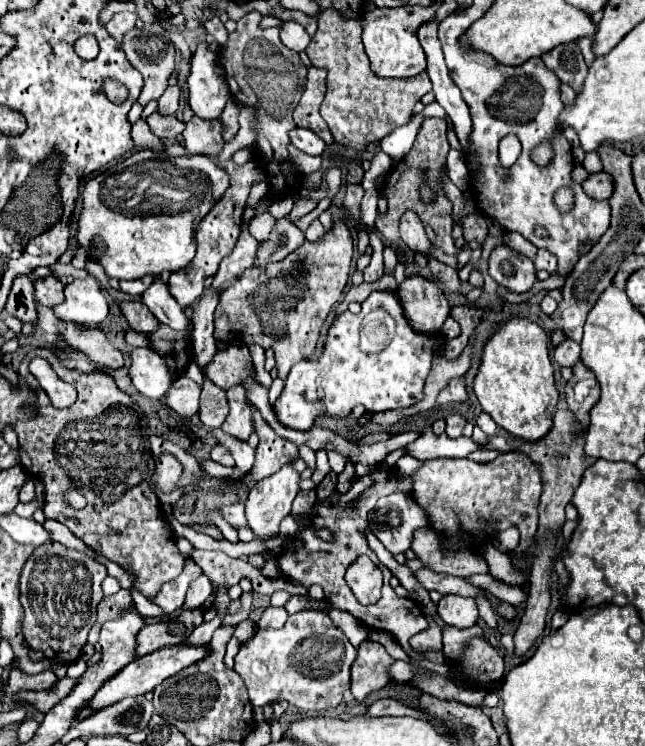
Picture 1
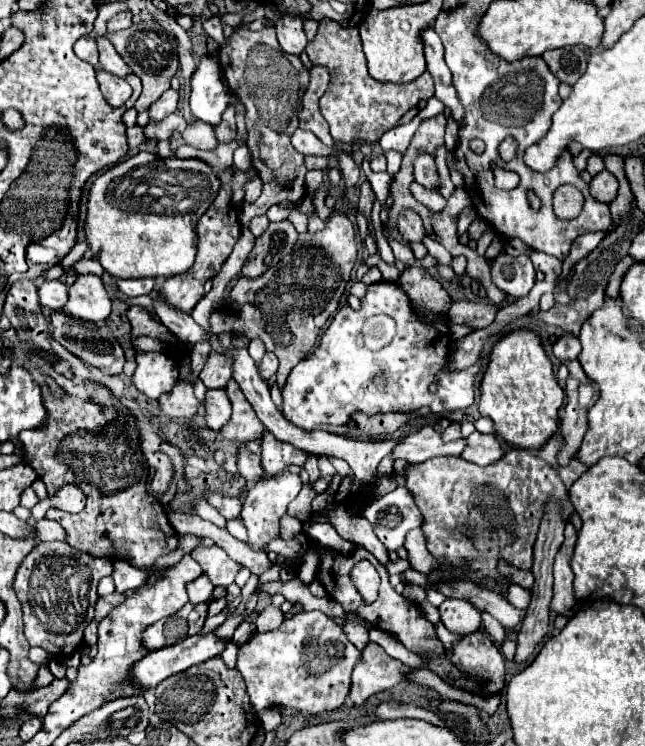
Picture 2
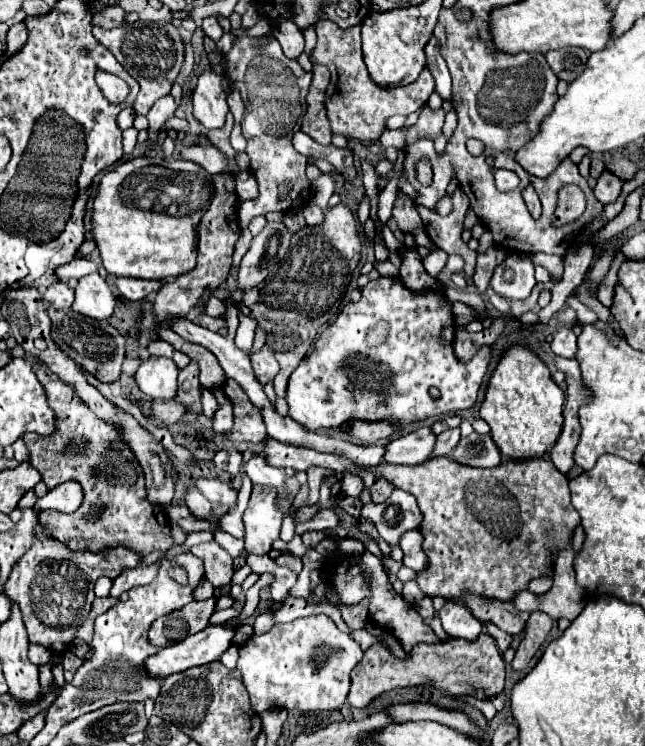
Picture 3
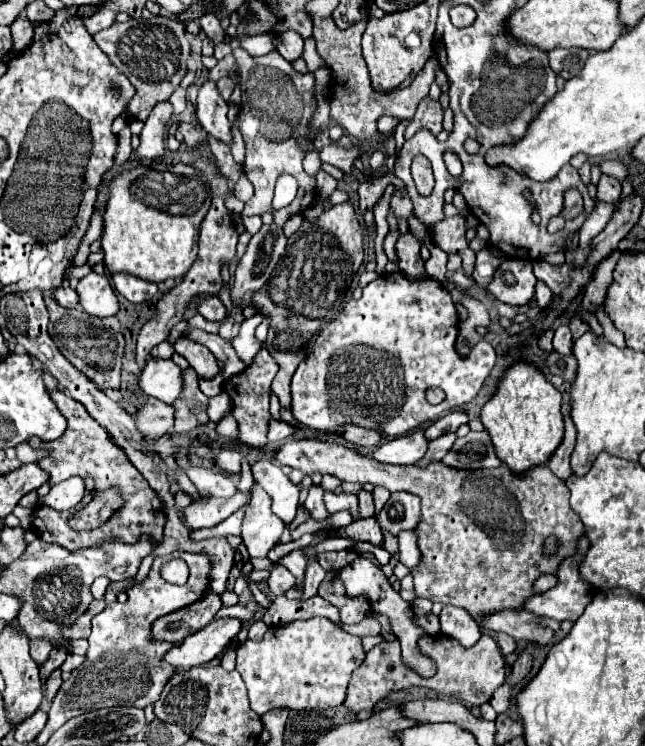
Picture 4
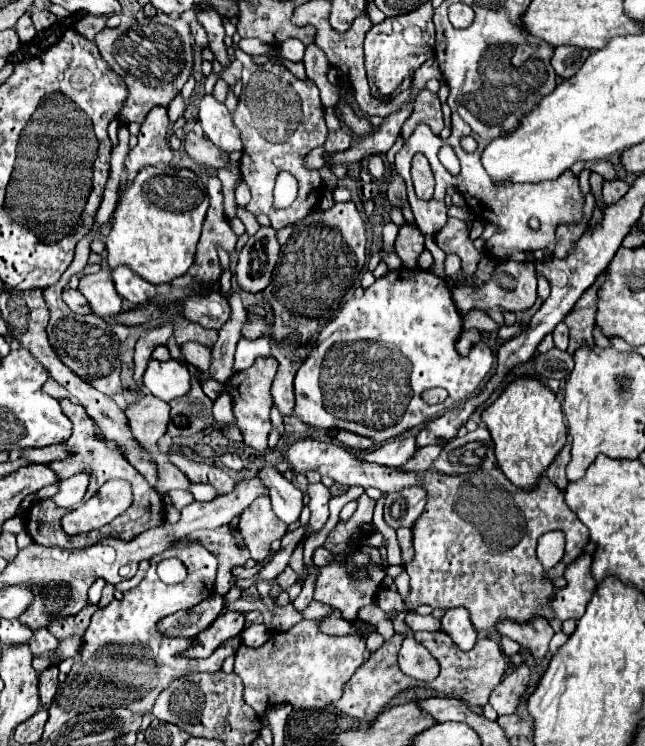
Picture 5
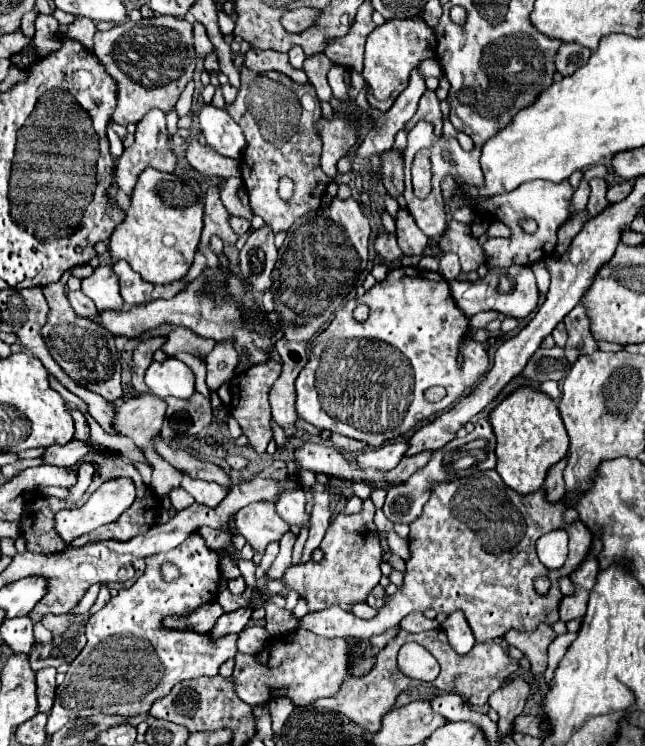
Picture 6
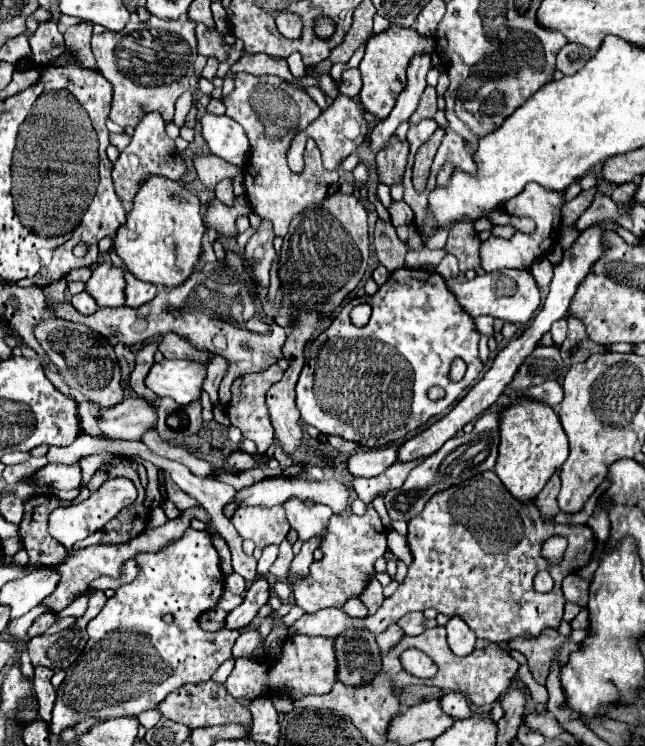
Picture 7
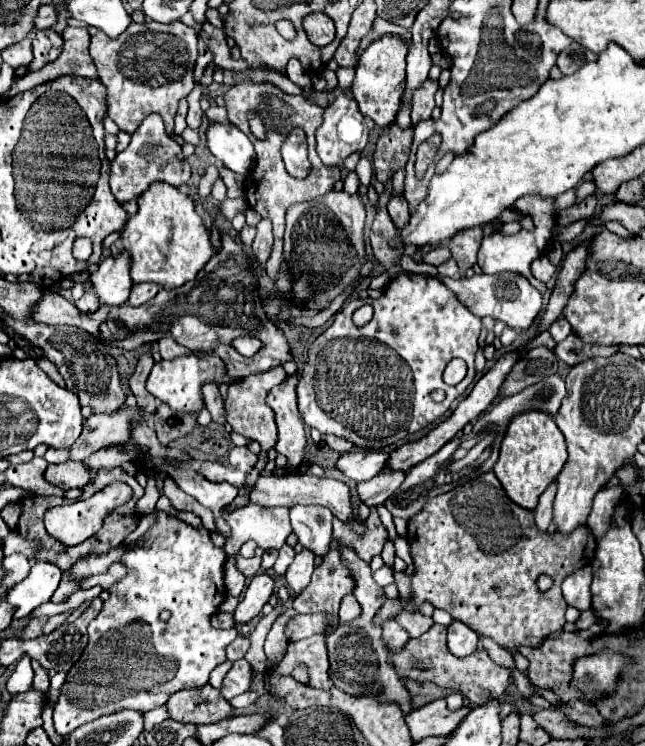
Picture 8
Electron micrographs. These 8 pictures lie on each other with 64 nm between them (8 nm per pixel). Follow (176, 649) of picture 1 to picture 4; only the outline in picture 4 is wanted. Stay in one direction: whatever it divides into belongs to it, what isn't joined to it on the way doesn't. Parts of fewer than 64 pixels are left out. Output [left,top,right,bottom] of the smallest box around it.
[164,618,242,670]

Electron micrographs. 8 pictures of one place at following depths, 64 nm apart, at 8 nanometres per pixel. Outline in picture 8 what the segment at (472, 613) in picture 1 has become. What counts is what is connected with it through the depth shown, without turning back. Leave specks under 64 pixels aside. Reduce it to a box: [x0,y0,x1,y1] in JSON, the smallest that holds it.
[448,620,478,658]

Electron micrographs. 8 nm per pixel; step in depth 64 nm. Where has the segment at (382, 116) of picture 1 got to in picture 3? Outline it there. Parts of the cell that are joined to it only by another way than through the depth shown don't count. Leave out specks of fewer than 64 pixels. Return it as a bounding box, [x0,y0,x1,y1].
[312,18,434,142]

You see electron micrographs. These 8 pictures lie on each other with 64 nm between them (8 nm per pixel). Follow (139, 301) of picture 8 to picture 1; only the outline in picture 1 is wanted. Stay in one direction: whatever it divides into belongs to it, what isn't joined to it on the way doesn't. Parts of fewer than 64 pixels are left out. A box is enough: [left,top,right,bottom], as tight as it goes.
[120,276,154,296]

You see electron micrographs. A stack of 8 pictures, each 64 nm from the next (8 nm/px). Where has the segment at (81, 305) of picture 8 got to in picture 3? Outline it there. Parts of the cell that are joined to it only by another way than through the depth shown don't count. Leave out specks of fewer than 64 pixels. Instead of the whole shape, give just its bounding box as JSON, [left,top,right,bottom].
[44,282,74,310]

